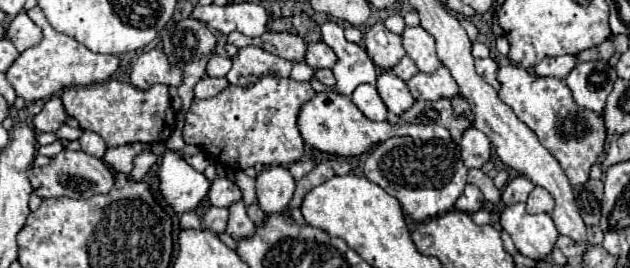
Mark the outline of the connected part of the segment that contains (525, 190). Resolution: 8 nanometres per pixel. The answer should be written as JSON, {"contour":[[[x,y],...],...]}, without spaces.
{"contour":[[[523,175],[511,179],[503,189],[503,199],[501,199],[503,205],[515,205],[515,203],[521,203],[521,201],[527,201],[533,187],[535,185]]]}

